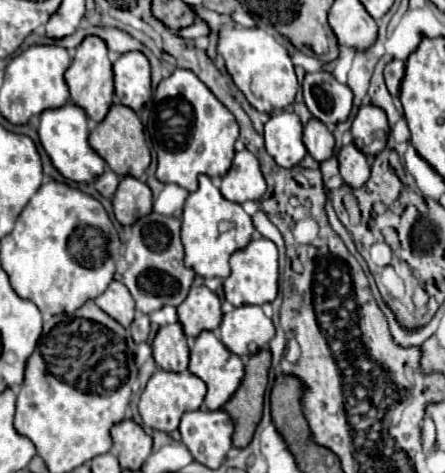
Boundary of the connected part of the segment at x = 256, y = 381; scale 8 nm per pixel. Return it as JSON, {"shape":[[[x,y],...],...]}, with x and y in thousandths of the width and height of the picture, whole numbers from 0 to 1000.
{"shape":[[[587,738],[569,755],[551,763],[551,797],[533,822],[533,831],[506,852],[506,869],[519,877],[528,894],[524,941],[546,949],[564,937],[569,915],[591,877],[591,835],[600,818],[600,789],[609,776],[604,738]]]}

